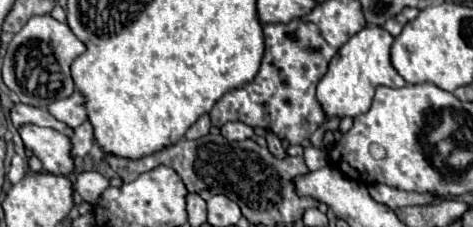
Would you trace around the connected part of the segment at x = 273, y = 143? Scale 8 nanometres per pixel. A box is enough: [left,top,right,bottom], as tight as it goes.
[265,131,285,159]

